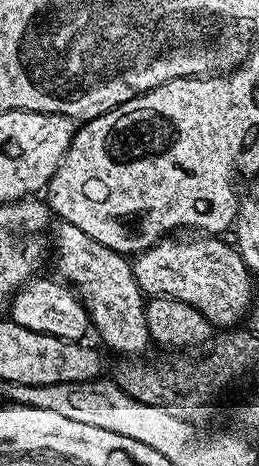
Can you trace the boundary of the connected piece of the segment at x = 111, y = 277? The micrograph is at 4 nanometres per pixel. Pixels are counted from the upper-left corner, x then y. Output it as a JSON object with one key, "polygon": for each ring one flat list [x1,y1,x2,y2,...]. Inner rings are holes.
{"polygon":[[62,220,54,223,53,233,49,238,49,246,53,251,53,258,55,254,56,271,54,270,54,273,66,282,83,301,90,325,93,327,94,333,95,330,99,333,100,340,109,349,123,354,119,356,143,356,147,349,152,349,153,343,149,324,145,320,147,302,143,289,139,287,135,279,132,263,124,255,118,254,116,250,105,248,105,244,97,244,97,240,93,240,93,236,81,232,81,228,77,228,77,224,69,224]]}

